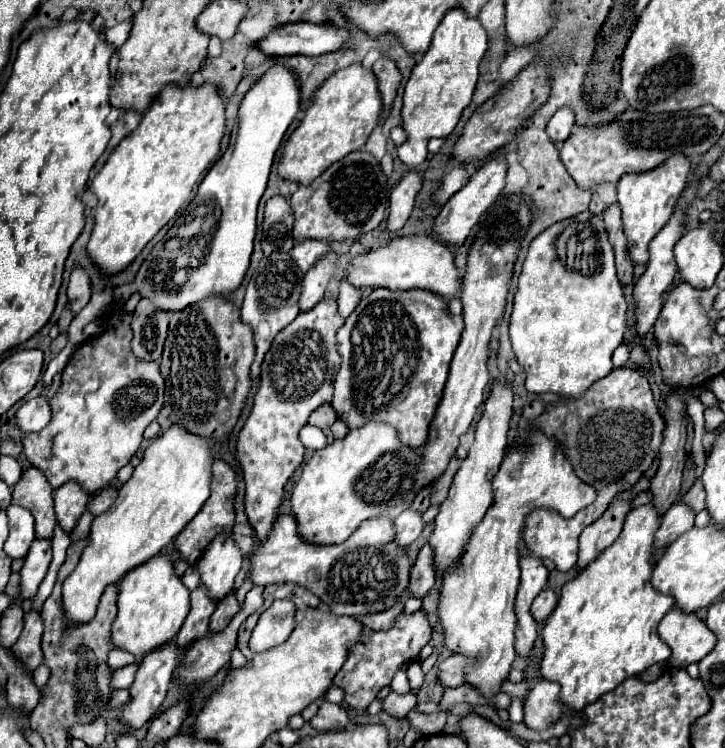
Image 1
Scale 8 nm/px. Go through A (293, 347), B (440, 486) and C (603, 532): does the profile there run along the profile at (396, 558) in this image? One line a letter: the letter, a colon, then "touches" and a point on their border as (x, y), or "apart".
A: touches (270, 529)
B: apart
C: apart

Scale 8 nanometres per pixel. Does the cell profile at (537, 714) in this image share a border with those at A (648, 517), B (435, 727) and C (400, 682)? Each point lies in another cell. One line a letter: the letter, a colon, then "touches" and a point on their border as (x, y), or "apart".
A: touches (558, 692)
B: apart
C: apart

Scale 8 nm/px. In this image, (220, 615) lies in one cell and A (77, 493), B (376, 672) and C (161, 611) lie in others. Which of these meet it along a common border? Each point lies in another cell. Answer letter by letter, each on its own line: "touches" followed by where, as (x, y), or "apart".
A: apart
B: apart
C: apart

